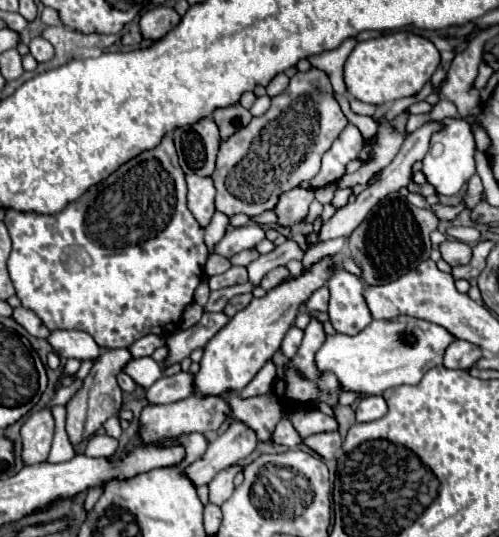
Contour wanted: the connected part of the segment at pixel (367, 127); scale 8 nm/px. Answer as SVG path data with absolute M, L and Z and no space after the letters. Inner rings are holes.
M351 110L345 112L345 116L347 116L347 120L349 120L351 124L355 124L355 126L359 128L359 132L363 134L365 144L369 144L371 138L375 136L375 132L377 132L377 122L375 122L371 116L357 116L357 114L353 114Z

